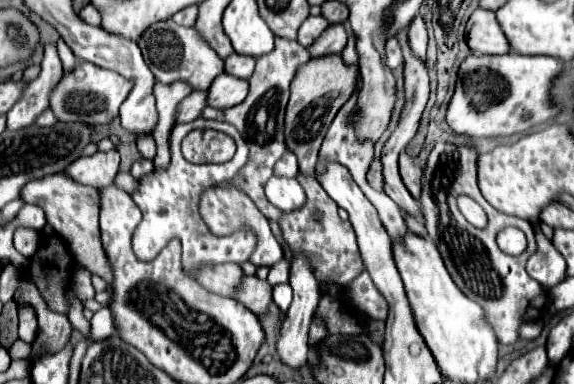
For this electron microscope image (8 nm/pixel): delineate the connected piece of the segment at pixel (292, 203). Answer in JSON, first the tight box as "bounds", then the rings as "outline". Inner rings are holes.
{"bounds":[267,177,305,213],"outline":[[[271,177],[267,181],[267,199],[279,207],[281,211],[289,213],[305,205],[305,189],[295,177]]]}

